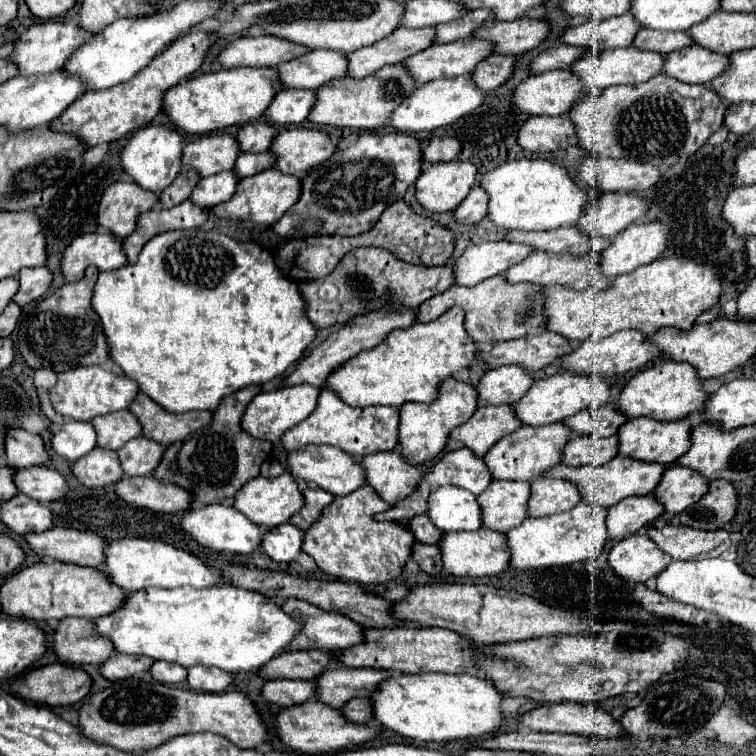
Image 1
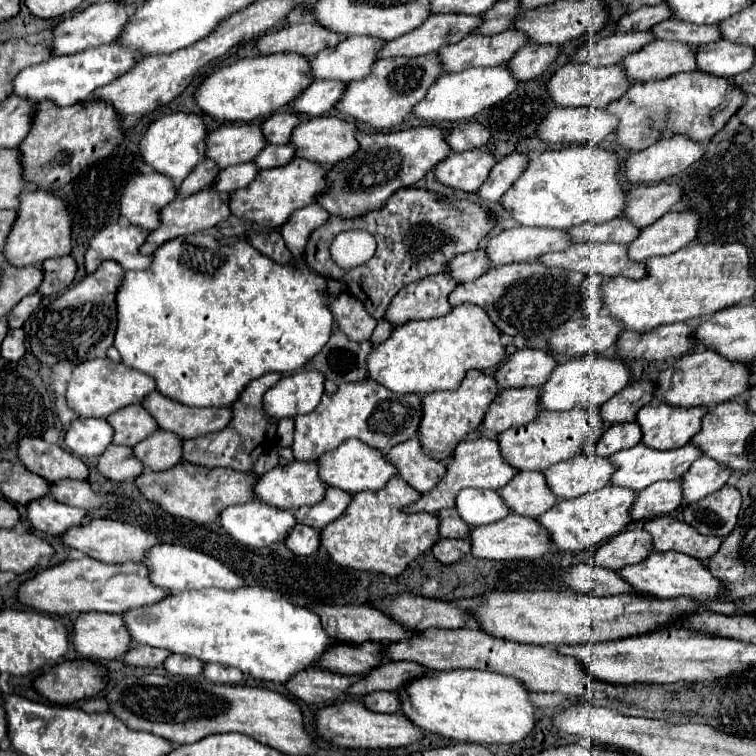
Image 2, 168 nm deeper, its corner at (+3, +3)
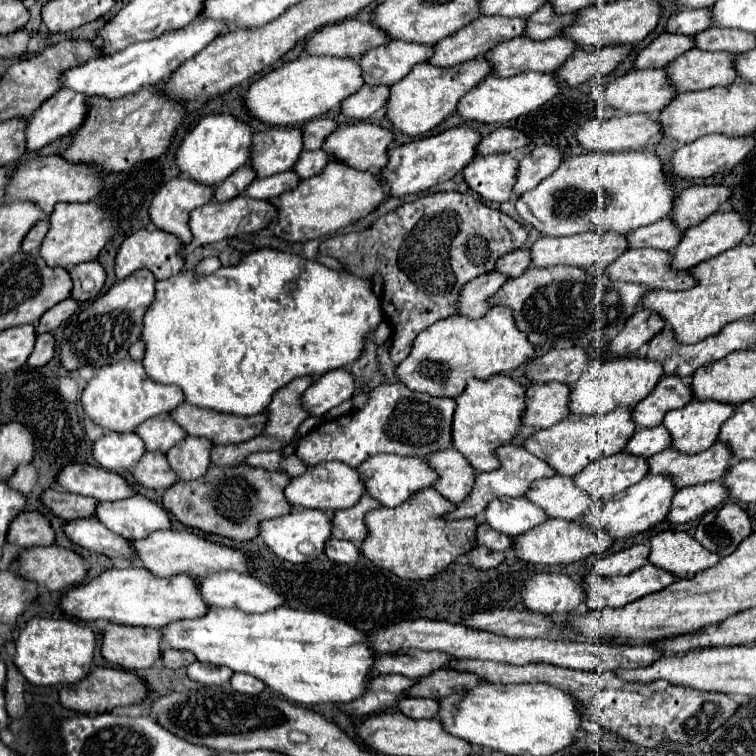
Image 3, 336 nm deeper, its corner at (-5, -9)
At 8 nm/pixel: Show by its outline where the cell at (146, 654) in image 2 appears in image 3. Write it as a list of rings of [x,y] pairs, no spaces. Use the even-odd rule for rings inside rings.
[[[168,648],[162,654],[162,660],[164,660],[166,668],[184,668],[184,666],[190,666],[192,662],[196,662],[196,656],[192,656],[192,652],[188,652],[188,650],[172,650],[172,648]]]

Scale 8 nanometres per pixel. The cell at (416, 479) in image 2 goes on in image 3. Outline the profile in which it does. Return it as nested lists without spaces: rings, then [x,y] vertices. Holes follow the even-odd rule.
[[[448,448],[448,450],[434,452],[428,458],[428,464],[432,464],[432,468],[436,468],[440,476],[434,488],[444,492],[444,496],[450,502],[460,504],[470,494],[474,486],[476,470],[470,466],[470,462],[464,456],[460,456],[458,450]]]

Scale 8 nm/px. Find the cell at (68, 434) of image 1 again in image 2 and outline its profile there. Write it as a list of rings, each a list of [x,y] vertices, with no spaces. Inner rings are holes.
[[[76,418],[64,436],[64,446],[80,458],[96,458],[112,442],[112,428],[106,420]]]

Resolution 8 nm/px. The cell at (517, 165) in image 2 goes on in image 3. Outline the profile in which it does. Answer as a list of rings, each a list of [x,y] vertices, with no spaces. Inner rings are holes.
[[[540,146],[534,148],[532,154],[520,160],[518,182],[516,182],[516,196],[532,190],[542,178],[550,176],[562,164],[562,152],[556,146]]]

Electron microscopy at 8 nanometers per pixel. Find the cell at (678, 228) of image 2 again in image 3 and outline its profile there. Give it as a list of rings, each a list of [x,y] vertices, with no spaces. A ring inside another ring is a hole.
[[[726,210],[726,212],[716,212],[712,214],[708,220],[704,220],[704,224],[698,224],[696,228],[686,230],[684,240],[678,244],[674,258],[672,258],[672,266],[680,268],[680,270],[690,270],[694,266],[698,266],[704,260],[710,260],[730,248],[734,248],[736,244],[742,242],[742,238],[750,232],[750,220],[746,220],[740,212],[736,210]]]

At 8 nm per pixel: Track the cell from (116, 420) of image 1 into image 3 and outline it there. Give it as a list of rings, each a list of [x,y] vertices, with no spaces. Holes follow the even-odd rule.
[[[158,414],[156,418],[146,420],[140,428],[136,428],[136,434],[142,436],[150,452],[168,452],[174,444],[188,436],[168,414]]]

